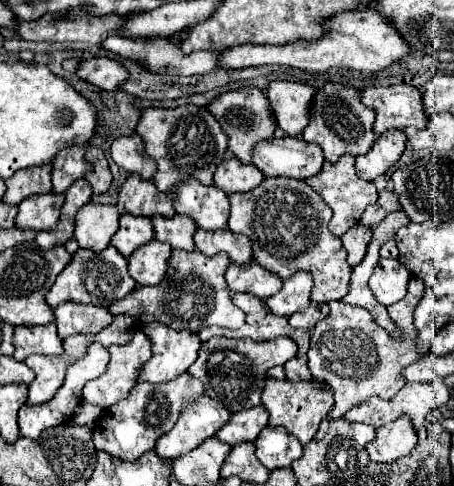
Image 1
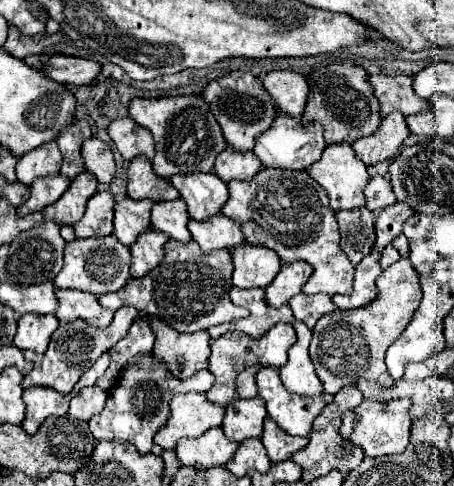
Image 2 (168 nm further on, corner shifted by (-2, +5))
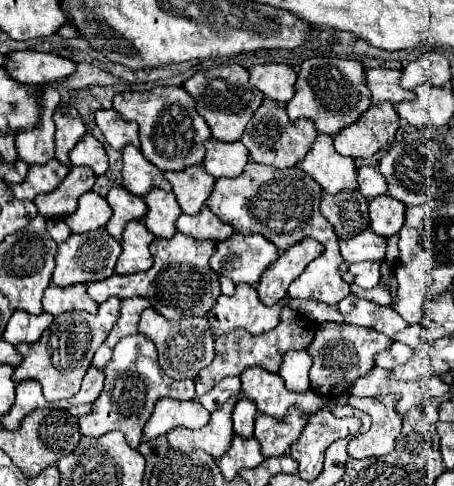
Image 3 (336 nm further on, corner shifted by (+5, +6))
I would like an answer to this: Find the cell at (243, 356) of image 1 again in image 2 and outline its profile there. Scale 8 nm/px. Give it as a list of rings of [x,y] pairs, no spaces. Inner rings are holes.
[[[276,324],[272,326],[262,338],[250,338],[246,334],[224,334],[216,340],[212,340],[212,356],[210,356],[210,372],[214,374],[214,386],[206,392],[206,398],[210,402],[228,406],[234,400],[234,388],[236,388],[236,376],[248,368],[248,366],[284,366],[286,358],[288,358],[288,348],[292,346],[292,342],[296,342],[296,332],[290,324]]]

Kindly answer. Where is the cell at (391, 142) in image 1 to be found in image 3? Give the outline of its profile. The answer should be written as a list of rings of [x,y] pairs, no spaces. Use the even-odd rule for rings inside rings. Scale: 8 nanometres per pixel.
[[[379,103],[365,111],[357,123],[335,135],[335,149],[341,155],[371,157],[379,149],[393,143],[399,127],[399,117],[391,103]]]

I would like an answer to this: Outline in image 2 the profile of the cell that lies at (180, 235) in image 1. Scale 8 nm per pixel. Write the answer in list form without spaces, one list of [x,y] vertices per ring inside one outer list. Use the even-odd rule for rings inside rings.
[[[182,198],[172,202],[156,202],[152,206],[152,228],[168,234],[170,238],[188,244],[192,238],[188,234],[188,212]]]

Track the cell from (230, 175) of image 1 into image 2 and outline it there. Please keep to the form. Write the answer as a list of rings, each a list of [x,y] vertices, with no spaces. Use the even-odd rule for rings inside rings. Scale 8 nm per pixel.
[[[232,146],[222,150],[216,156],[214,172],[220,176],[220,180],[250,180],[258,170],[262,168],[260,160],[252,152],[238,152]]]

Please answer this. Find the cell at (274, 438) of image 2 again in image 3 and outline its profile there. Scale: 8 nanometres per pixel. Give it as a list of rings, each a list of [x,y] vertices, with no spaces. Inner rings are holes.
[[[289,409],[291,417],[285,421],[277,421],[269,415],[259,415],[255,419],[255,439],[261,443],[263,457],[275,457],[285,455],[289,451],[289,445],[297,441],[301,429],[305,427],[305,419],[297,409]]]

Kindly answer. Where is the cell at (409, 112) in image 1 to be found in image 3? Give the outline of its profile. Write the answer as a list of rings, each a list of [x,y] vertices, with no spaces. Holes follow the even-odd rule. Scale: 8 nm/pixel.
[[[367,69],[367,87],[371,91],[373,105],[391,101],[393,105],[401,101],[411,101],[413,91],[401,87],[401,71],[397,69]]]

